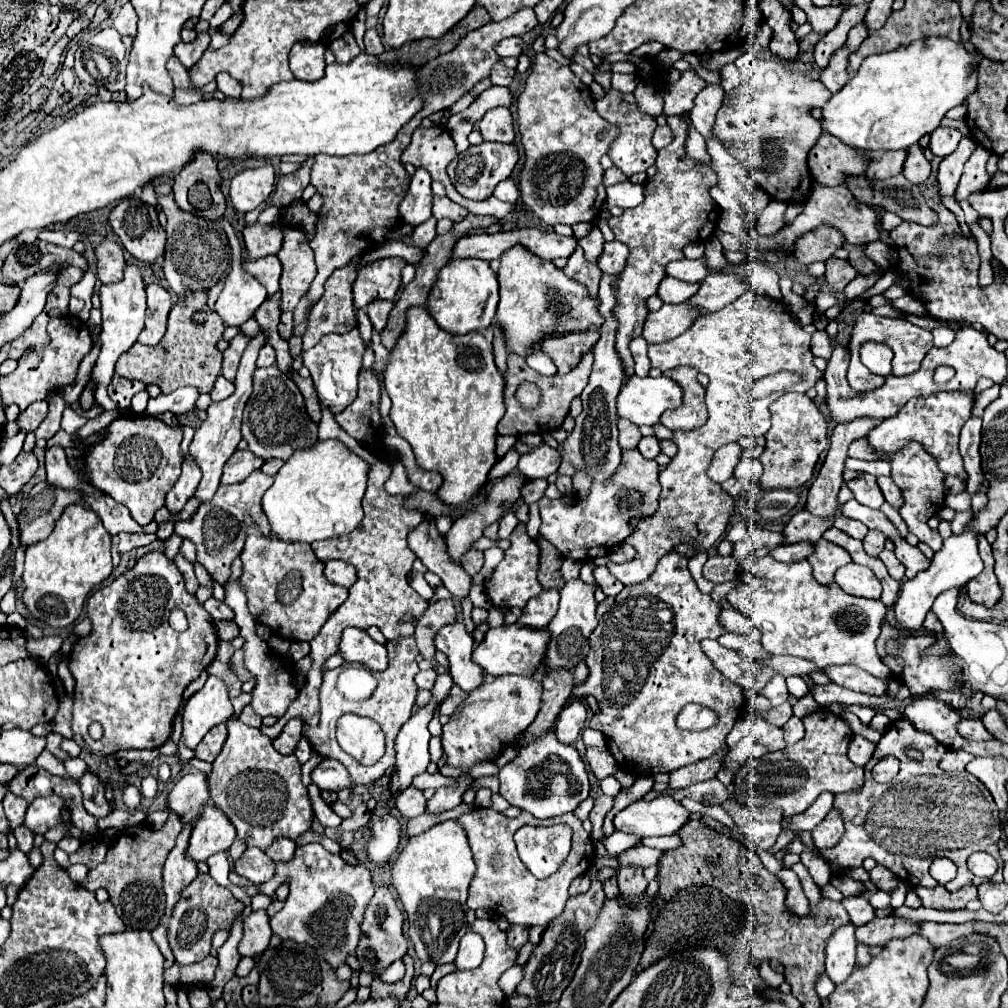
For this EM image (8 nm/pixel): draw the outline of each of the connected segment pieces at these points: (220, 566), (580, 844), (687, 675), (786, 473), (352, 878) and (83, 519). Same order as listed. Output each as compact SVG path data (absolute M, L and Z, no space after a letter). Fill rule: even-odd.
M254 471L246 481L236 483L236 485L220 485L214 499L210 503L202 503L198 511L192 515L188 521L176 521L174 531L180 537L190 537L190 541L196 545L198 553L198 563L206 567L206 571L220 583L224 585L230 577L230 565L236 557L240 557L246 541L246 525L244 525L244 515L250 515L254 519L256 529L260 533L270 535L268 519L262 513L262 495L266 489L272 485L272 477L264 475L262 471Z
M478 807L472 813L462 815L458 821L462 823L462 827L468 831L468 837L472 839L470 847L472 847L474 861L476 861L476 877L472 879L472 885L470 885L468 907L470 909L480 909L480 907L492 909L498 915L504 915L510 923L520 923L520 925L528 925L528 927L534 927L534 925L548 927L548 923L564 911L566 901L568 901L570 883L576 877L584 875L594 861L592 839L584 831L582 821L574 813L564 813L560 817L541 820L532 817L528 811L522 811L520 817L508 819L498 811ZM558 823L566 823L572 827L574 845L572 845L572 851L570 851L568 859L564 861L564 865L560 865L560 869L552 877L546 877L540 881L520 861L518 853L516 853L516 843L512 837L522 825L547 827Z
M674 551L666 553L658 561L658 567L648 581L626 585L622 593L606 597L598 603L598 627L590 635L590 653L586 659L590 673L584 685L574 685L574 695L592 695L598 699L602 713L592 717L590 727L606 735L610 753L618 761L620 769L630 775L642 777L670 773L684 765L708 759L726 747L726 735L734 727L744 703L744 693L736 683L728 681L700 649L702 639L716 639L726 633L726 629L718 623L718 613L720 607L712 601L712 597L698 589L692 573L688 571L688 559ZM686 703L700 703L714 709L720 715L720 723L700 733L678 729L676 715Z
M784 393L770 405L772 427L766 433L766 447L760 457L764 475L762 489L798 489L810 481L820 453L826 449L826 419L806 395Z
M308 843L296 849L292 861L278 863L274 879L288 881L290 893L284 907L270 919L272 931L282 939L292 939L300 945L320 945L330 969L336 971L356 953L360 921L364 919L364 909L374 895L370 871L362 863L344 863L340 855L328 853L320 843Z
M80 503L68 505L48 539L32 545L32 549L26 549L22 601L28 611L52 627L66 627L74 623L88 593L112 575L114 567L110 549L112 535L104 529L100 517Z

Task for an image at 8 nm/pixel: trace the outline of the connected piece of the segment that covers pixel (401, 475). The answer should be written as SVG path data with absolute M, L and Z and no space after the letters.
M392 461L392 473L388 477L388 481L384 483L384 489L390 493L390 495L406 495L406 493L412 493L416 491L416 487L412 487L406 479L406 469L400 461Z

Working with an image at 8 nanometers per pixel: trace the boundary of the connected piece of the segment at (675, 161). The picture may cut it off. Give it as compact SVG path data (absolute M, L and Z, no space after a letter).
M668 117L668 127L674 131L674 141L658 151L656 167L658 173L648 179L644 201L634 207L626 209L622 217L610 217L608 225L616 233L616 239L630 247L630 255L626 261L626 269L620 273L618 285L618 305L616 305L616 319L618 319L618 333L616 333L616 351L624 363L624 369L634 375L634 361L628 349L632 337L642 333L644 319L648 315L648 297L656 295L660 281L666 277L666 265L676 259L684 259L684 247L690 243L704 243L710 235L714 235L716 221L718 221L718 205L710 197L710 187L716 185L716 173L690 159L684 151L686 141L686 123L680 117Z

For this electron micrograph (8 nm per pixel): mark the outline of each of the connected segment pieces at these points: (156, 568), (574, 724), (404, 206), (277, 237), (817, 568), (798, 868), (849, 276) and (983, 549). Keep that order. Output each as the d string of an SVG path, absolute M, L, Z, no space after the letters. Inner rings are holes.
M162 551L146 553L138 563L122 573L112 583L96 589L88 599L88 619L92 621L92 631L78 639L70 655L70 671L76 679L74 691L74 719L72 729L80 733L86 745L96 753L114 753L118 749L156 749L172 733L172 721L182 703L184 689L200 677L200 673L214 661L218 637L212 625L210 615L204 607L190 595L184 587L182 573L174 561L166 559ZM178 607L188 617L188 631L178 633L170 627L168 615ZM100 723L104 735L100 741L94 741L88 735L88 727Z
M580 699L570 701L558 715L556 725L554 725L554 733L558 737L560 743L564 745L574 745L576 739L580 737L580 731L584 727L586 721L586 705Z
M416 169L410 191L400 203L400 217L403 221L417 226L432 216L433 193L430 191L430 183L432 177L428 177L428 171Z
M248 225L244 229L244 243L248 249L248 255L252 259L260 259L266 255L276 255L280 245L284 243L282 227L276 225Z
M826 541L816 543L812 557L808 557L808 563L814 569L814 579L820 581L822 585L830 585L834 579L834 573L850 561L852 559L846 549L840 549L838 545L832 545Z
M800 861L791 868L800 879L803 891L811 904L818 904L822 898L820 888L814 883L806 867Z
M830 257L828 259L828 273L826 273L826 281L828 281L828 289L832 293L842 293L844 287L858 275L858 271L850 265L850 261L846 259L836 259Z
M978 537L978 549L980 557L984 561L984 571L968 583L968 591L974 603L980 603L984 607L994 607L996 601L1002 597L1002 589L998 585L998 579L994 575L994 557L992 557L992 547L986 541L986 537Z

